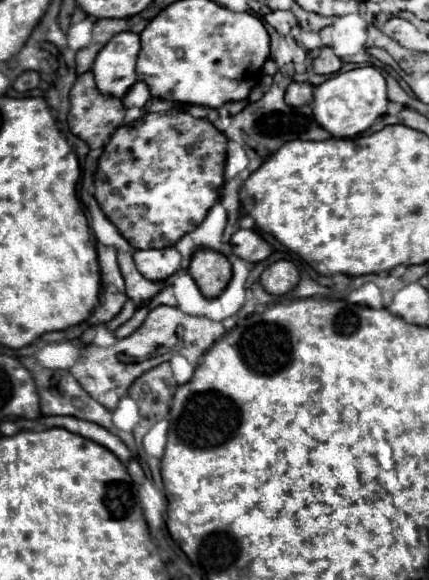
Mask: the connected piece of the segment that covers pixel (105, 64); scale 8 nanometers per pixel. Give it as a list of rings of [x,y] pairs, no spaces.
[[[117,33],[97,55],[93,63],[95,83],[101,93],[123,97],[137,81],[135,61],[139,55],[137,33]]]

